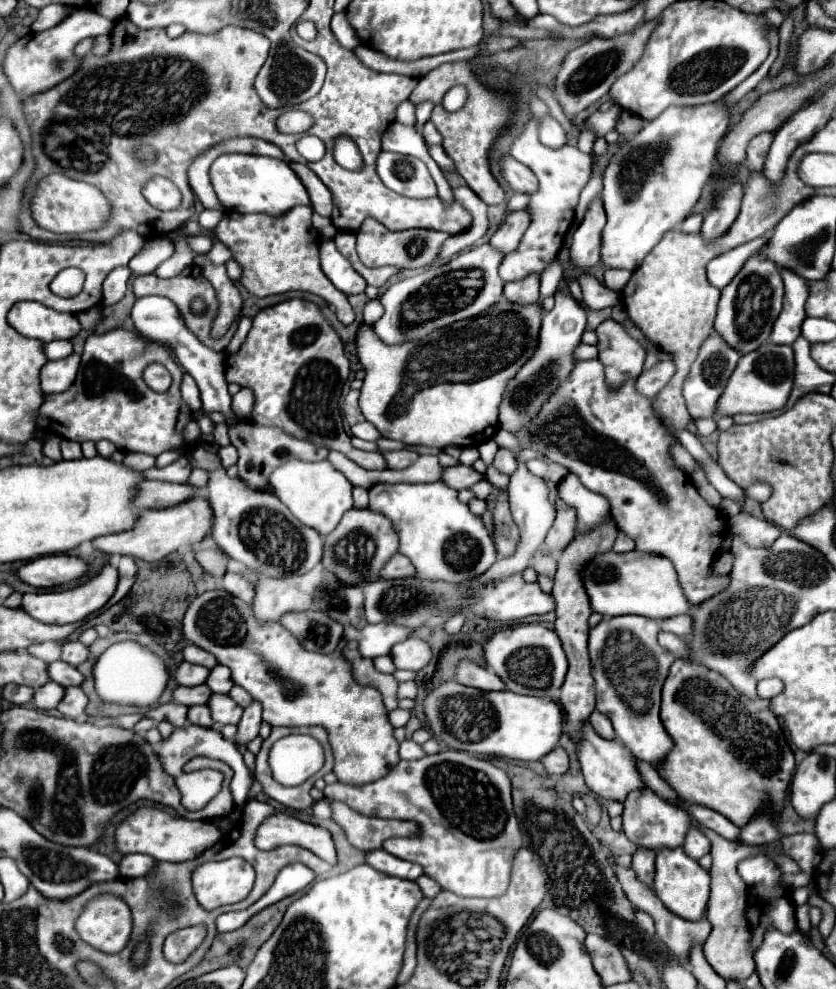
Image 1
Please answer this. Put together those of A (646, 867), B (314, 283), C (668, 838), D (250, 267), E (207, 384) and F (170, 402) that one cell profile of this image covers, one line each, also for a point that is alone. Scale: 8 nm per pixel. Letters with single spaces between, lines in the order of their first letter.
A
B D
C
E
F

